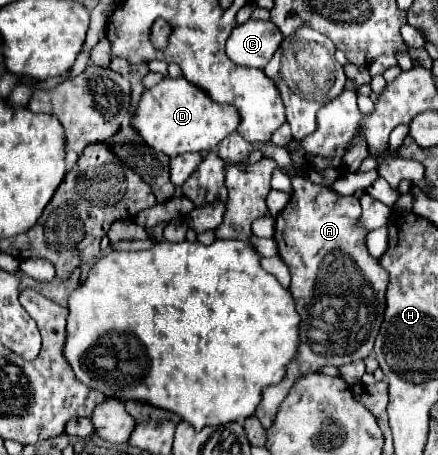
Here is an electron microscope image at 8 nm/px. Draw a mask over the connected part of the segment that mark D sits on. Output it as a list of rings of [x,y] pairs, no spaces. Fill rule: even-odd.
[[[164,77],[158,85],[144,89],[138,107],[130,117],[130,125],[154,151],[176,157],[182,153],[208,151],[218,145],[224,137],[238,129],[238,111],[230,105],[212,101],[184,77]]]

